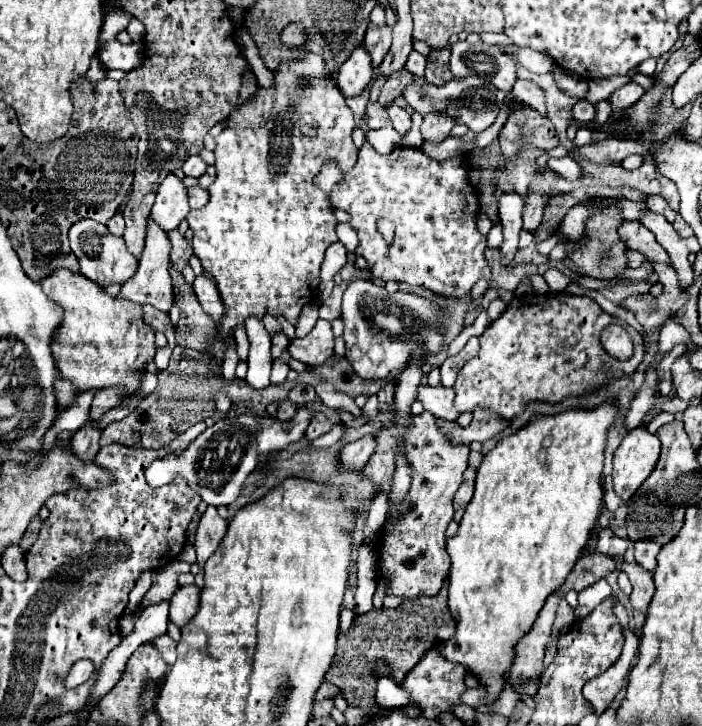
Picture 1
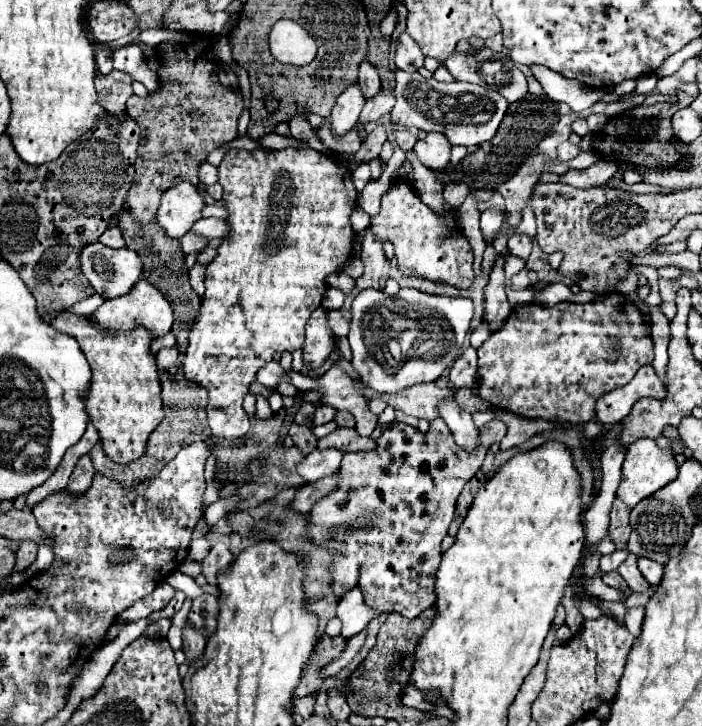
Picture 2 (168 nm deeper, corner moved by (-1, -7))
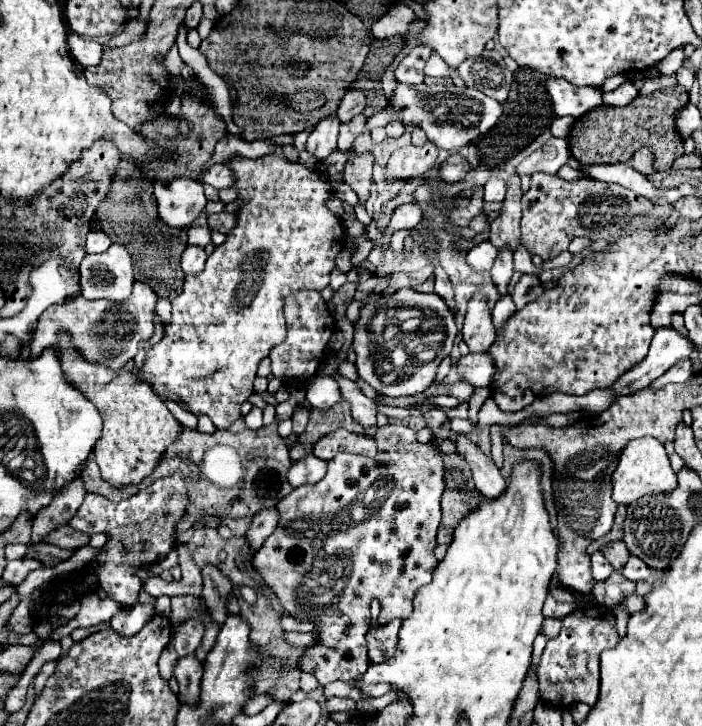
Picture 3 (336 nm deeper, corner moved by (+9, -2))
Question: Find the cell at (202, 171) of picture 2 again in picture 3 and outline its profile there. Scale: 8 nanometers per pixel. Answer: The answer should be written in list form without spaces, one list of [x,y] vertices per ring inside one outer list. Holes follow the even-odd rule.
[[[216,164],[216,166],[212,166],[212,168],[204,174],[202,182],[210,184],[210,186],[214,186],[214,188],[218,188],[218,190],[222,190],[222,188],[232,188],[232,186],[234,186],[234,172],[232,172],[226,164]]]

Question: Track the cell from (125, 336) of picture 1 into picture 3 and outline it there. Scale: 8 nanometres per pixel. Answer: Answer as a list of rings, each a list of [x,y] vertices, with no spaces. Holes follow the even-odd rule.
[[[66,334],[60,336],[60,344],[60,362],[62,372],[66,374],[66,382],[78,386],[78,390],[82,390],[82,394],[94,402],[104,420],[102,438],[94,448],[94,460],[100,466],[102,478],[114,488],[140,484],[158,466],[168,446],[178,440],[178,432],[182,428],[180,422],[150,390],[148,384],[138,382],[136,374],[128,372],[126,368],[114,372],[100,364],[88,364],[82,356],[76,354],[76,350],[72,350],[70,338],[66,338]]]

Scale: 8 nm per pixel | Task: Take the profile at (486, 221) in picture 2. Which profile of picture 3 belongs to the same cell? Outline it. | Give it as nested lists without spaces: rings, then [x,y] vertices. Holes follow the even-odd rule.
[[[490,176],[484,184],[484,202],[502,202],[506,194],[506,180]]]

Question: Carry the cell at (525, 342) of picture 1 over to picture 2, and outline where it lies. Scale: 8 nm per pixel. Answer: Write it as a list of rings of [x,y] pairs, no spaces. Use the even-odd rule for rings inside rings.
[[[610,293],[584,305],[570,301],[562,301],[552,307],[528,303],[514,307],[508,323],[504,323],[500,331],[494,331],[478,349],[476,393],[490,405],[526,419],[544,419],[554,423],[588,423],[596,417],[596,403],[600,395],[606,395],[616,387],[624,387],[636,375],[636,371],[642,365],[652,363],[652,359],[652,339],[646,323],[634,301],[624,295]],[[614,341],[622,343],[622,357],[610,351]]]

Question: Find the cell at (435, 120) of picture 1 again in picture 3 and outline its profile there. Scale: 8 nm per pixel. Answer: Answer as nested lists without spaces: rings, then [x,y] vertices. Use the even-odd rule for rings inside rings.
[[[426,142],[424,146],[404,146],[396,150],[386,164],[386,180],[408,180],[428,172],[438,156],[438,146]]]

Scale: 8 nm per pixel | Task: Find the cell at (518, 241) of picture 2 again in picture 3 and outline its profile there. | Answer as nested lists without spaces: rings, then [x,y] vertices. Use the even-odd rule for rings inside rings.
[[[500,250],[496,262],[494,262],[492,270],[490,270],[492,282],[496,284],[500,294],[508,292],[508,284],[510,284],[512,274],[514,274],[514,270],[512,270],[512,252],[510,250]]]

